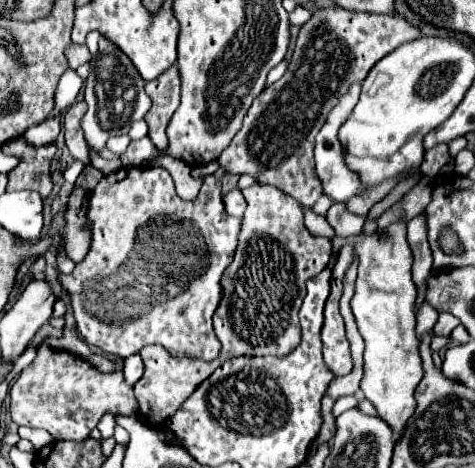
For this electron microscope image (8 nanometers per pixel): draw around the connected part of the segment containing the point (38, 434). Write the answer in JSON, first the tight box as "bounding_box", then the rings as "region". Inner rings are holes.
{"bounding_box":[18,427,54,449],"region":[[[20,427],[20,429],[18,429],[18,435],[20,435],[20,437],[24,437],[24,439],[28,439],[36,449],[42,449],[44,445],[48,445],[48,443],[52,443],[52,441],[54,441],[54,439],[52,439],[52,435],[50,435],[48,431],[44,431],[44,429]]]}

